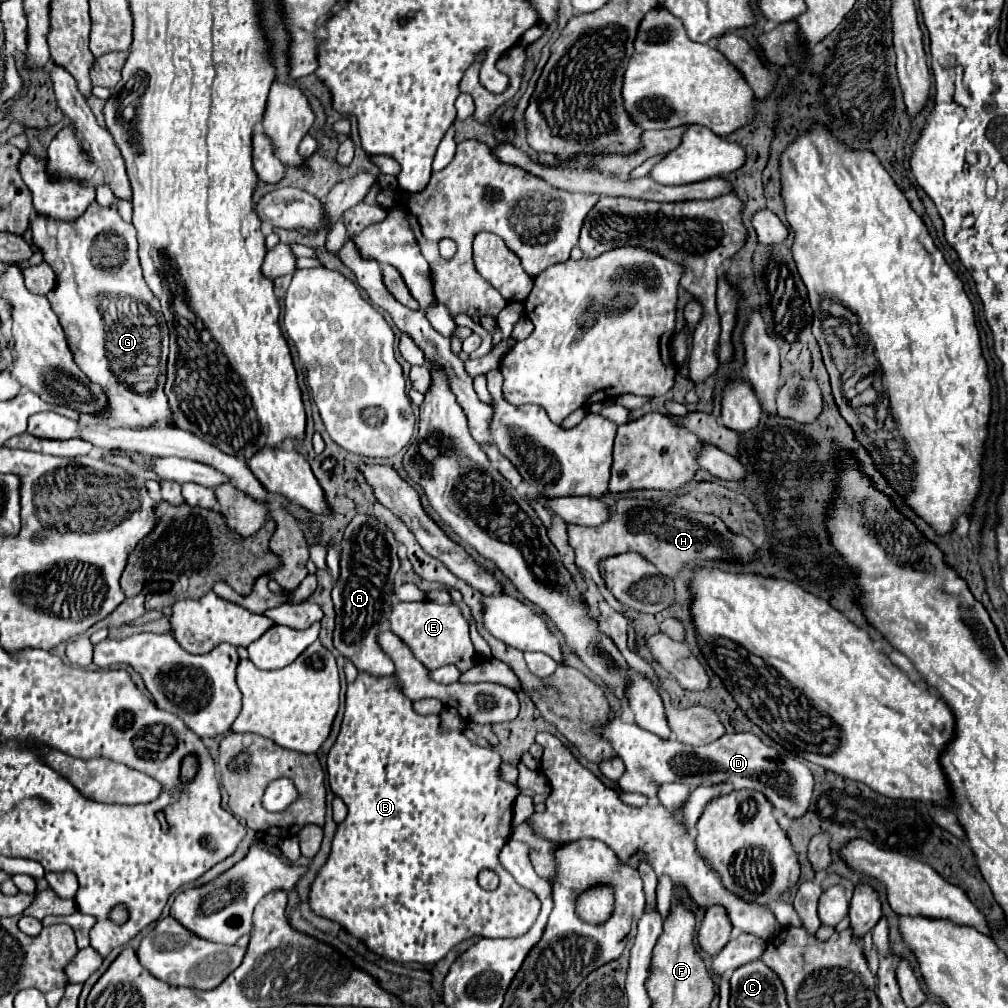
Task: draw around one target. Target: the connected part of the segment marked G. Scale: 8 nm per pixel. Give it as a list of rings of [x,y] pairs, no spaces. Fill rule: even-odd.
[[[96,202],[80,220],[72,224],[60,224],[40,214],[32,218],[32,240],[44,252],[44,260],[56,272],[56,286],[48,292],[52,310],[60,318],[66,332],[68,346],[74,354],[74,362],[94,384],[100,384],[108,400],[100,414],[80,414],[80,424],[104,424],[110,428],[150,428],[158,422],[174,426],[172,410],[164,394],[166,384],[166,360],[168,360],[168,328],[160,310],[160,302],[148,290],[142,268],[138,262],[138,242],[132,224],[124,222],[116,208],[100,208]]]

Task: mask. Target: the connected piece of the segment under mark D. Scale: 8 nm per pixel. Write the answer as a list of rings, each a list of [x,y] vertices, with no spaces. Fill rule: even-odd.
[[[618,716],[592,728],[604,738],[618,758],[622,758],[626,772],[618,780],[622,792],[638,792],[656,800],[656,786],[662,782],[682,782],[688,786],[704,784],[728,784],[732,790],[756,790],[762,792],[772,806],[780,806],[786,816],[796,818],[808,810],[814,780],[806,761],[787,753],[780,754],[773,746],[766,746],[758,736],[750,732],[724,734],[708,746],[686,746],[678,740],[660,740],[650,732],[644,732],[636,724],[626,724]]]

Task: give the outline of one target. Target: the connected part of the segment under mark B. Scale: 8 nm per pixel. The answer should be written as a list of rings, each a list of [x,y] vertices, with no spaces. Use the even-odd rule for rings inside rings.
[[[364,672],[358,674],[356,682],[348,686],[346,690],[346,710],[344,710],[344,720],[340,734],[334,742],[334,746],[328,752],[328,776],[330,776],[330,786],[334,794],[338,794],[344,804],[348,806],[348,816],[344,822],[338,824],[332,840],[332,850],[326,860],[326,864],[320,868],[316,874],[314,882],[310,884],[310,894],[308,894],[308,904],[312,912],[316,912],[322,918],[328,918],[336,924],[340,924],[348,934],[354,938],[362,940],[368,950],[374,954],[382,956],[384,960],[408,964],[408,962],[418,962],[418,964],[436,964],[442,960],[458,942],[470,938],[470,936],[484,936],[484,938],[510,938],[510,936],[520,936],[524,934],[532,922],[536,920],[540,912],[540,900],[526,888],[518,886],[504,868],[500,868],[498,862],[498,852],[506,844],[510,836],[510,826],[512,826],[512,802],[520,794],[516,784],[508,784],[498,776],[498,766],[502,764],[502,758],[496,750],[492,748],[480,748],[472,746],[468,738],[462,732],[440,732],[438,730],[438,716],[420,716],[412,712],[412,702],[400,694],[398,688],[394,688],[392,676],[386,678],[372,678]],[[484,868],[492,868],[496,876],[500,878],[500,884],[496,890],[484,890],[478,884],[478,874]]]

